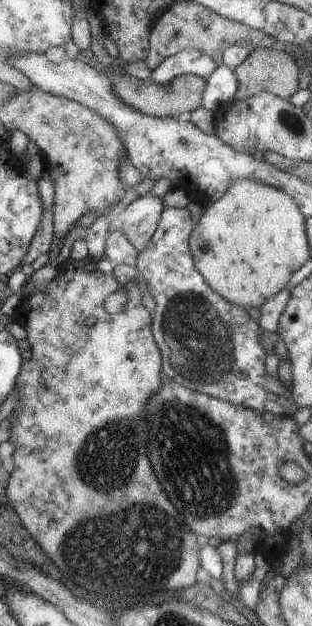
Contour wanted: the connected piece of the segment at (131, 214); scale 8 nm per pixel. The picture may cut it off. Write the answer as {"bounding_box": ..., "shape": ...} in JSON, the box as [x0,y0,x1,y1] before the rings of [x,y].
{"bounding_box":[120,193,167,254],"shape":[[[146,193],[124,210],[120,231],[137,253],[141,254],[147,248],[157,230],[165,205],[167,202],[164,199]]]}

